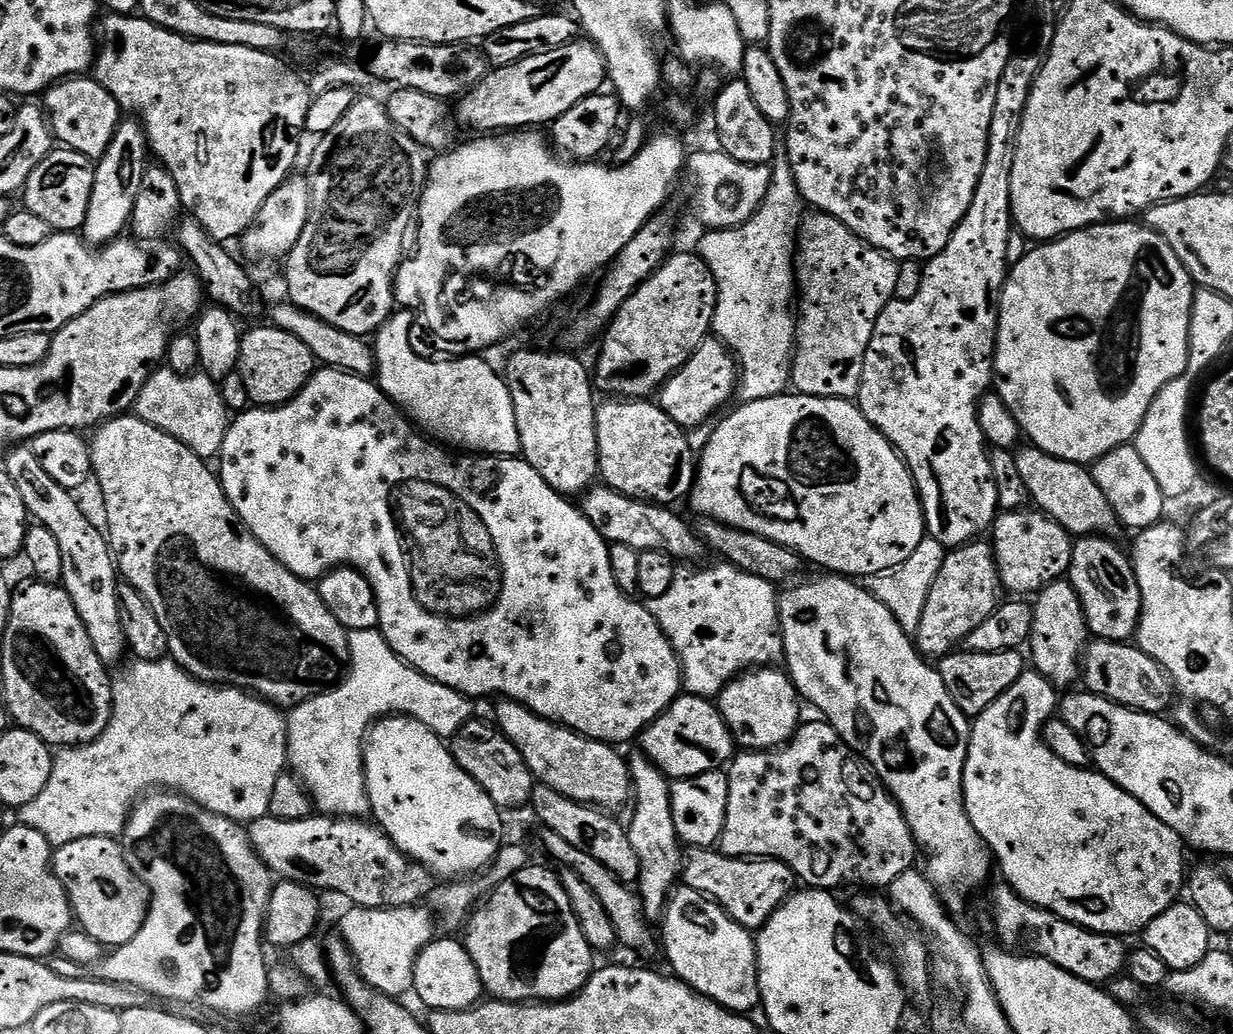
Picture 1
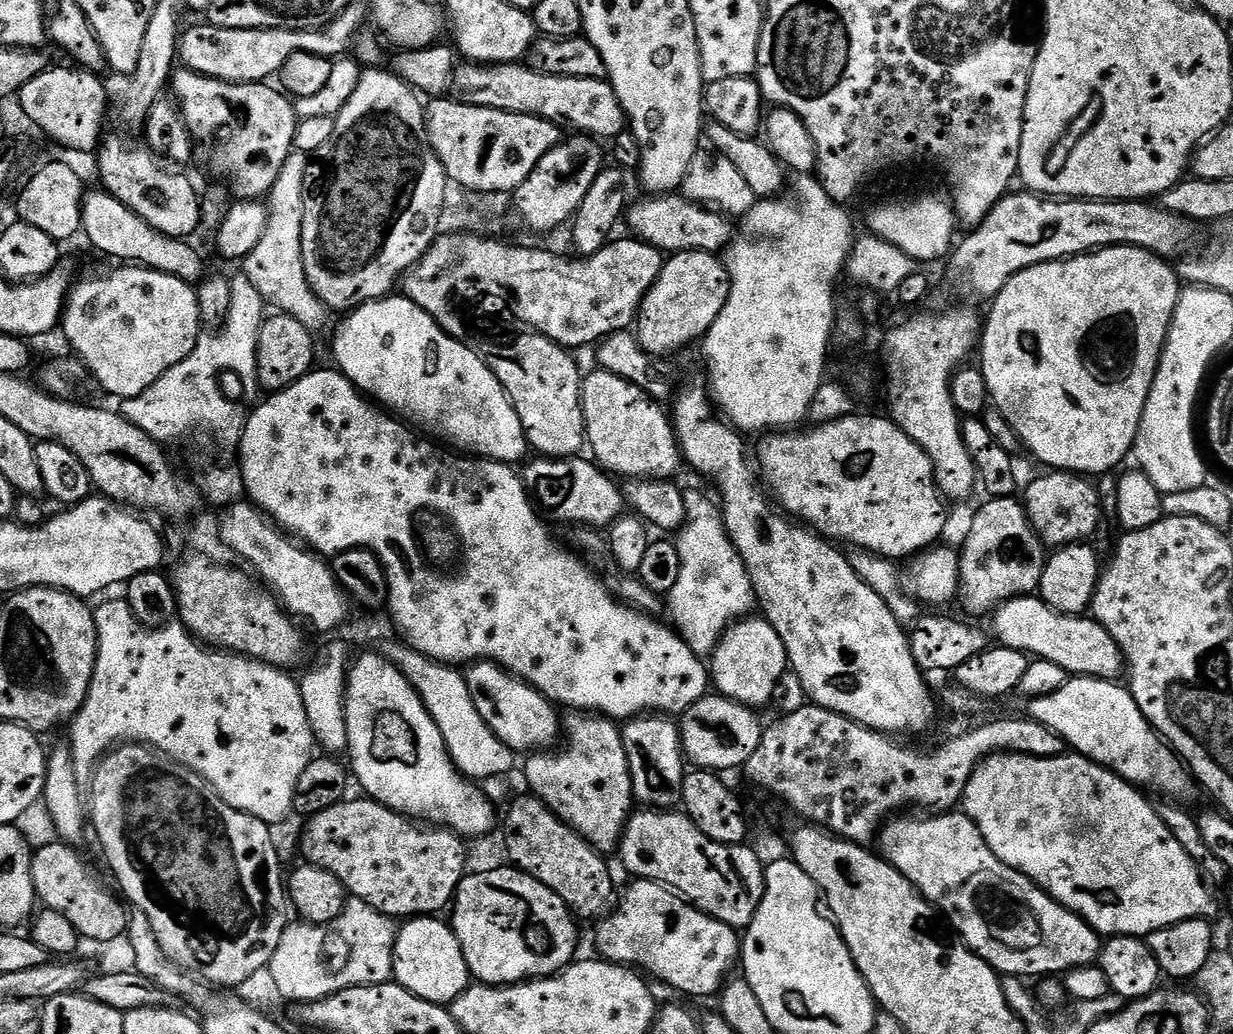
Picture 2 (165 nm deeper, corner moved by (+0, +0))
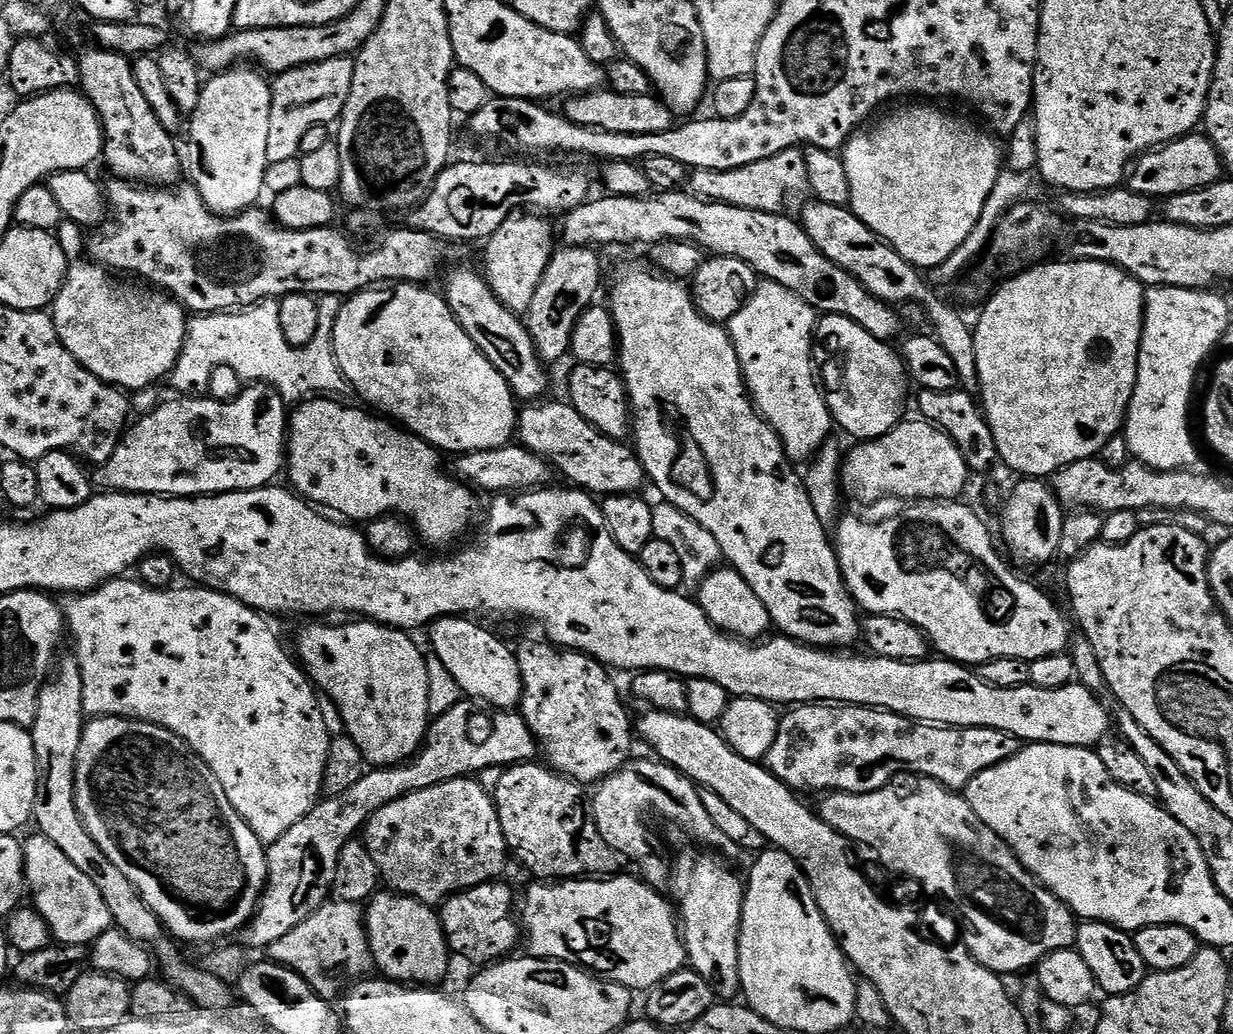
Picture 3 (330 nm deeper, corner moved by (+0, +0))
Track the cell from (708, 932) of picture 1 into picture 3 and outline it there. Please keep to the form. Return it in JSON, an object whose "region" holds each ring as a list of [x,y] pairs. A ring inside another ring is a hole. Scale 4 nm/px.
{"region":[[[612,874],[607,878],[573,878],[563,882],[532,882],[536,884],[530,885],[528,888],[528,905],[524,908],[524,920],[522,916],[522,924],[526,929],[526,940],[528,936],[527,951],[538,960],[561,960],[564,964],[572,964],[576,968],[583,968],[589,973],[603,978],[605,981],[620,984],[623,988],[629,990],[637,990],[636,988],[651,990],[666,978],[670,978],[670,974],[674,974],[685,967],[686,953],[684,950],[684,938],[673,905],[671,903],[668,905],[667,902],[656,893],[659,891],[657,891],[653,885],[644,883],[643,880],[632,874],[627,874],[628,876],[620,875],[621,874]]]}

